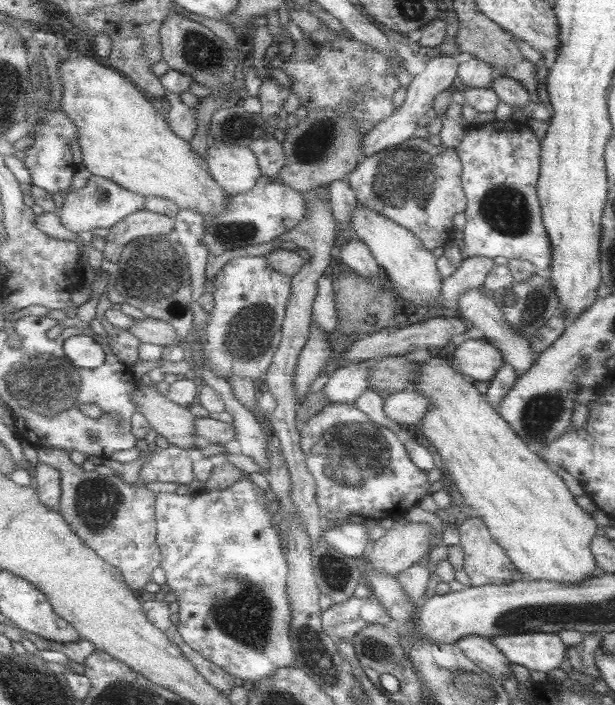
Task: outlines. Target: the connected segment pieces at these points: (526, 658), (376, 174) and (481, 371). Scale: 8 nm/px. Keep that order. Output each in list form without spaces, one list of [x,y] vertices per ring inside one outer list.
[[[547,632],[535,634],[509,634],[495,636],[493,642],[503,650],[503,656],[509,664],[519,664],[527,670],[551,672],[561,668],[561,662],[567,656],[567,646],[555,636]]]
[[[411,138],[401,146],[387,148],[383,152],[377,152],[375,156],[361,160],[359,168],[347,178],[351,188],[357,192],[359,204],[395,220],[397,224],[409,228],[415,232],[429,250],[445,248],[453,240],[453,216],[459,212],[467,212],[469,198],[463,188],[463,164],[459,158],[459,150],[443,148],[443,146],[431,146],[423,138]]]
[[[475,334],[471,340],[457,346],[453,364],[471,382],[491,382],[499,370],[503,370],[505,360],[503,352],[499,352],[495,344]]]

